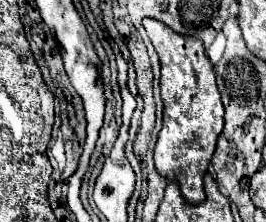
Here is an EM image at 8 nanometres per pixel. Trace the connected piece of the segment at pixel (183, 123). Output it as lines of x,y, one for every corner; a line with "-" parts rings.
143,19
143,27
161,59
161,99
165,103
163,127
161,127
161,133
159,133
157,145
155,145
155,165
161,175
165,175
169,179
175,177
179,181
181,193
187,199
187,203
197,205
197,203
203,203
203,199
205,199
203,175
209,169
217,137
223,129
223,103
219,101
215,69
213,69
209,57
205,55
205,47
201,43
201,39
197,39
193,35
175,33
165,23
159,23
155,19

